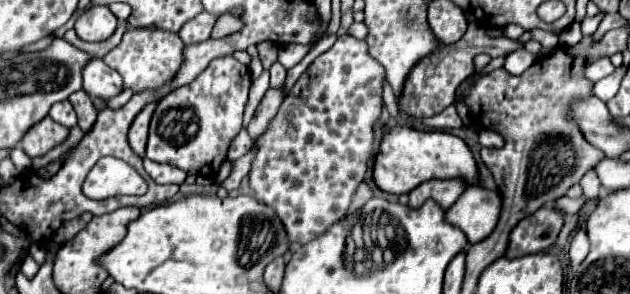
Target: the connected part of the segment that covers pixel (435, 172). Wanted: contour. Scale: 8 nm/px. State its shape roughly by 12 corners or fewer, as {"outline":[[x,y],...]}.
{"outline":[[396,126],[384,134],[374,182],[408,194],[434,178],[480,172],[450,132]]}

